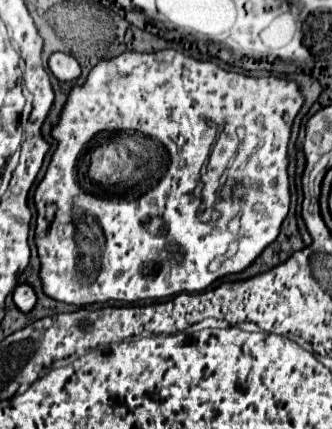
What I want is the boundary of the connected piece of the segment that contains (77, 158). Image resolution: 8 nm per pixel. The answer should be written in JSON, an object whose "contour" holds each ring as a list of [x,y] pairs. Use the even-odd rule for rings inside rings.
{"contour":[[[162,50],[156,54],[124,52],[112,60],[102,60],[92,68],[86,84],[72,88],[60,122],[52,130],[58,148],[34,194],[38,208],[34,240],[42,262],[40,276],[44,292],[54,300],[76,306],[106,300],[138,302],[176,296],[180,292],[202,292],[214,280],[242,272],[272,240],[276,240],[280,224],[288,214],[290,190],[284,142],[288,144],[290,128],[302,102],[298,84],[289,79],[273,75],[257,78],[226,71],[214,62],[200,62],[174,50]],[[210,124],[216,124],[218,130],[228,130],[230,144],[236,144],[236,151],[228,151],[228,162],[212,162],[208,154],[202,158],[202,146],[198,146],[200,138],[214,142],[210,136]],[[136,132],[156,138],[168,152],[170,164],[160,182],[146,192],[142,192],[142,184],[130,184],[130,180],[114,186],[102,182],[94,184],[94,178],[88,178],[90,152],[100,144],[112,144],[110,136],[114,138],[114,134],[126,138]],[[206,162],[212,162],[212,166],[224,166],[224,174],[228,173],[226,198],[214,198],[214,202],[210,202],[206,173],[202,178]],[[232,216],[240,216],[236,234],[228,232]],[[232,246],[234,256],[228,252]]]}

